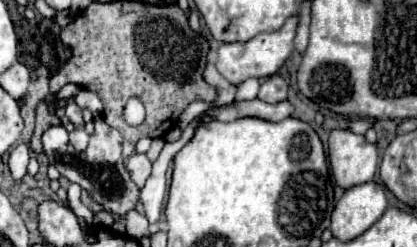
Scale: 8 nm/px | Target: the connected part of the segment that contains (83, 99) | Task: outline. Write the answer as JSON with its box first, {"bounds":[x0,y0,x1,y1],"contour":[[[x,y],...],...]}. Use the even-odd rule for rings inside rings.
{"bounds":[76,89,104,117],"contour":[[[80,89],[80,91],[78,91],[78,95],[76,95],[76,103],[78,103],[80,107],[90,109],[94,117],[100,117],[100,115],[104,113],[104,105],[102,105],[100,97],[98,97],[96,93],[88,91],[88,89]]]}

